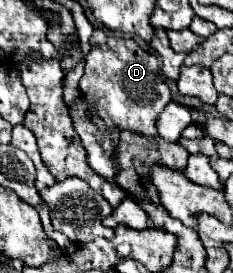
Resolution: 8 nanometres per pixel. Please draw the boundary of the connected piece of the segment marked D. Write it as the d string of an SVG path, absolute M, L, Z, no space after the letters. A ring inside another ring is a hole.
M94 29L90 37L90 53L86 57L84 77L80 79L80 91L96 103L96 113L104 119L106 127L130 129L142 135L156 135L156 119L160 111L170 103L170 89L160 77L158 59L144 51L134 39L108 35L102 29Z

